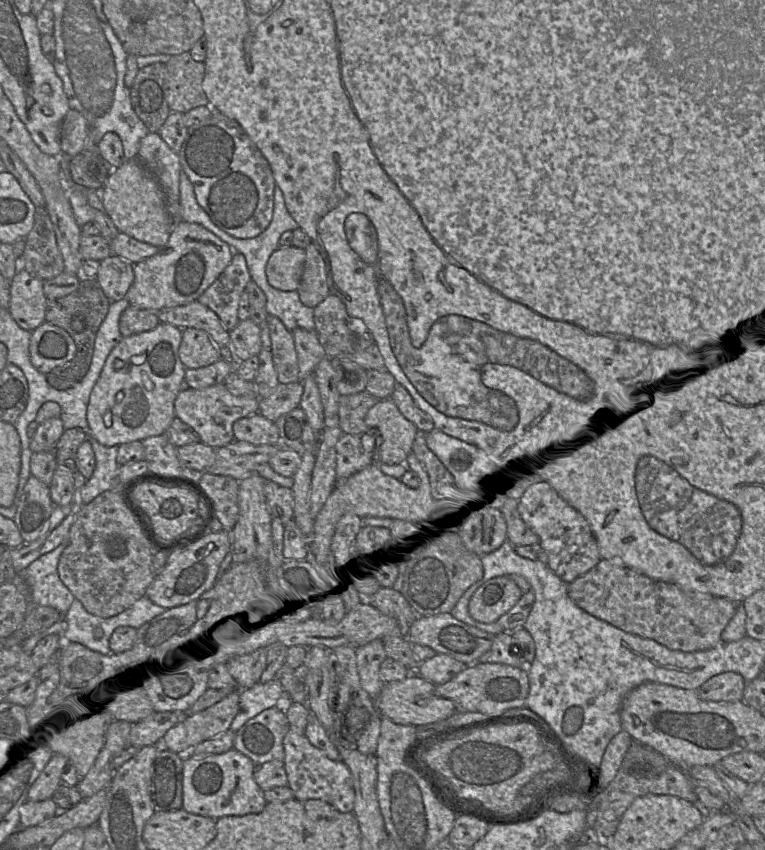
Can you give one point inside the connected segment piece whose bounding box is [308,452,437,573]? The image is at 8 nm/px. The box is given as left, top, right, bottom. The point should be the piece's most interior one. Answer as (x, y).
(369, 492)

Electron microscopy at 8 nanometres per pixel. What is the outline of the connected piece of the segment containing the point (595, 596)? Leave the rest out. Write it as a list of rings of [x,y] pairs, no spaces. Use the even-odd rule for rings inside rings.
[[[603,558],[592,569],[569,583],[567,594],[588,614],[624,632],[654,640],[670,650],[682,652],[707,650],[722,643],[722,632],[733,618],[738,605],[722,597],[688,593],[673,583],[652,579],[620,561]]]

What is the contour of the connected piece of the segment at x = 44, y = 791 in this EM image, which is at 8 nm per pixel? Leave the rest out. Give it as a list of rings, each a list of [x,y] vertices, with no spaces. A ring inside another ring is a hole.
[[[51,756],[31,786],[27,794],[27,801],[40,802],[52,799],[55,791],[61,784],[60,776],[66,764],[65,759]]]

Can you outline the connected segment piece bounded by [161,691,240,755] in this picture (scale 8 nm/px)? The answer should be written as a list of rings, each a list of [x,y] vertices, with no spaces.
[[[237,691],[201,712],[192,715],[184,713],[184,719],[166,732],[161,746],[186,755],[196,745],[227,732],[239,709]]]

